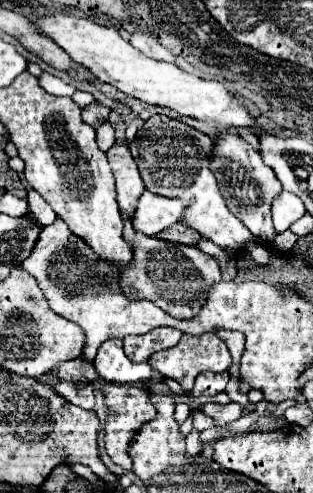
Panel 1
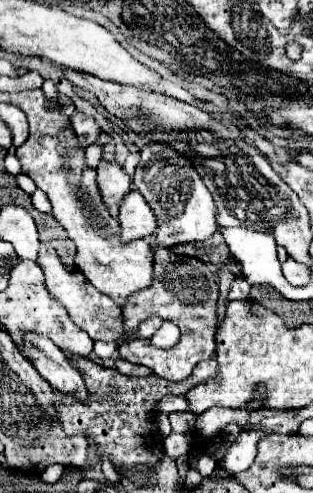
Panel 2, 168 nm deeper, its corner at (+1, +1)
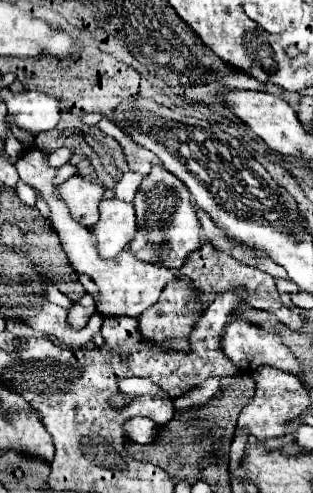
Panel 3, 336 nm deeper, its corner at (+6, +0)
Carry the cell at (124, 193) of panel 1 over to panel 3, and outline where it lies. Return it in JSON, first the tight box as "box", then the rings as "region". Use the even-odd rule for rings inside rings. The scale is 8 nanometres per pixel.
{"box":[58,176,104,228],"region":[[[80,176],[68,178],[58,186],[62,202],[68,204],[74,220],[84,224],[86,228],[98,222],[98,204],[104,194],[104,188],[94,180],[82,180]]]}

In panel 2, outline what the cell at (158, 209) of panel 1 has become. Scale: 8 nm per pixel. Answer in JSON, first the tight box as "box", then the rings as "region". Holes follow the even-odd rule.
{"box":[119,191,157,241],"region":[[[131,191],[121,207],[119,207],[119,223],[121,223],[121,239],[123,241],[133,241],[133,239],[143,239],[151,233],[155,233],[157,219],[151,207],[147,207],[147,201],[139,191]]]}

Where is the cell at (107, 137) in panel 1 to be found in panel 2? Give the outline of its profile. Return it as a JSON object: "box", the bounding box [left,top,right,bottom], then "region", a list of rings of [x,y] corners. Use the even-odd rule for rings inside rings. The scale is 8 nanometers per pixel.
{"box":[85,143,103,169],"region":[[[97,143],[89,145],[89,149],[85,151],[85,161],[87,161],[87,165],[95,169],[95,167],[97,167],[97,163],[101,161],[101,155],[103,155],[103,149],[101,149],[101,145],[97,145]]]}

